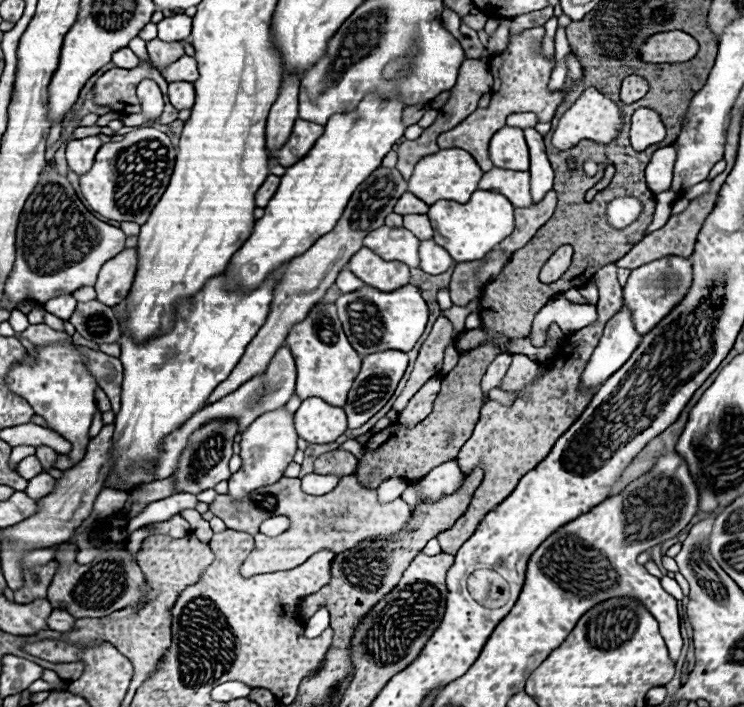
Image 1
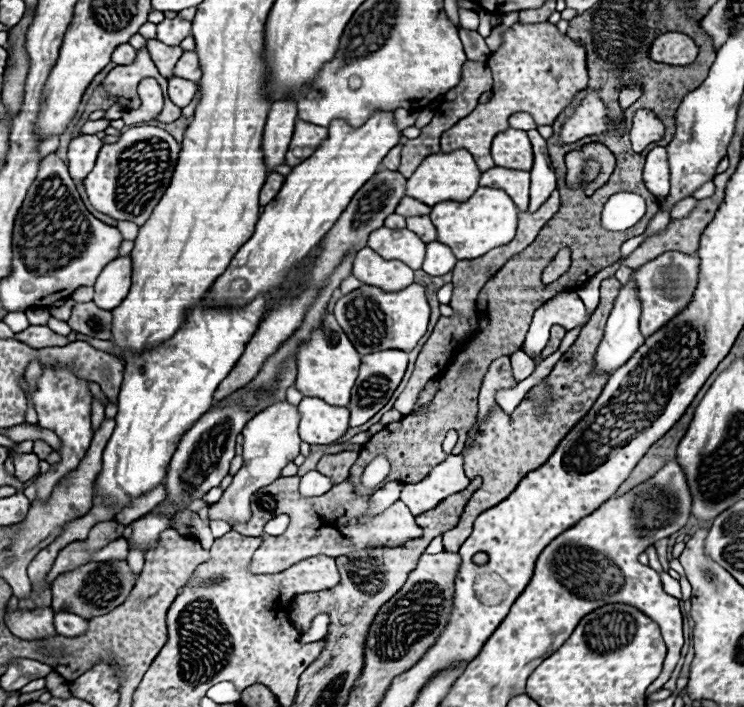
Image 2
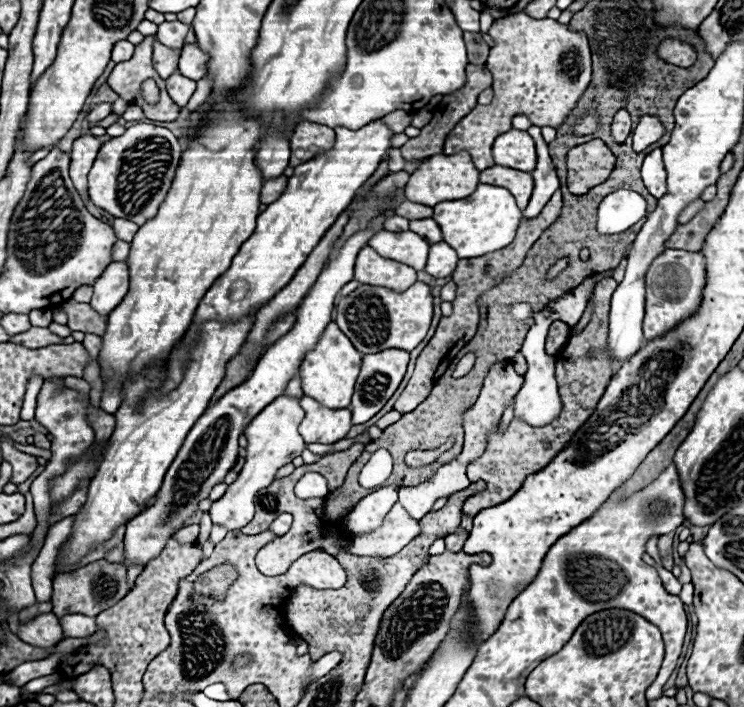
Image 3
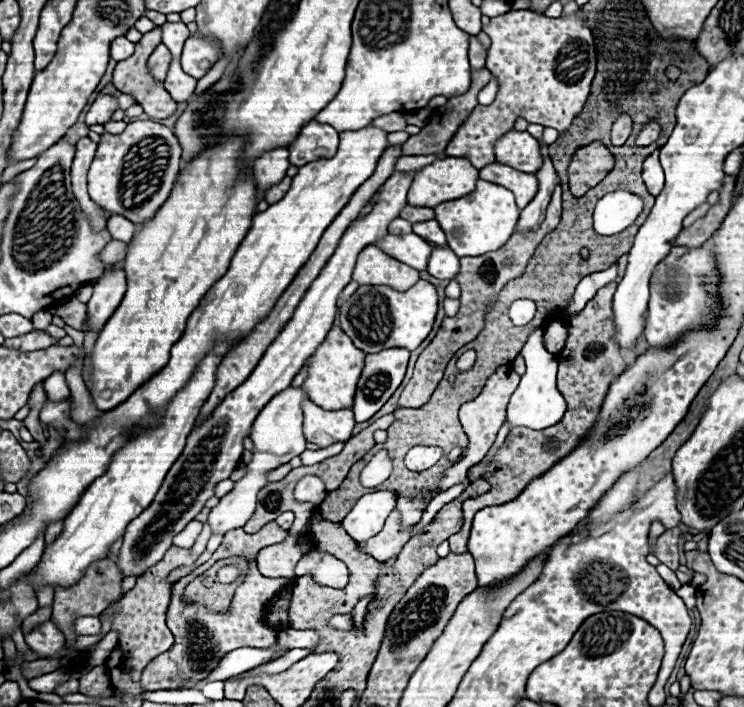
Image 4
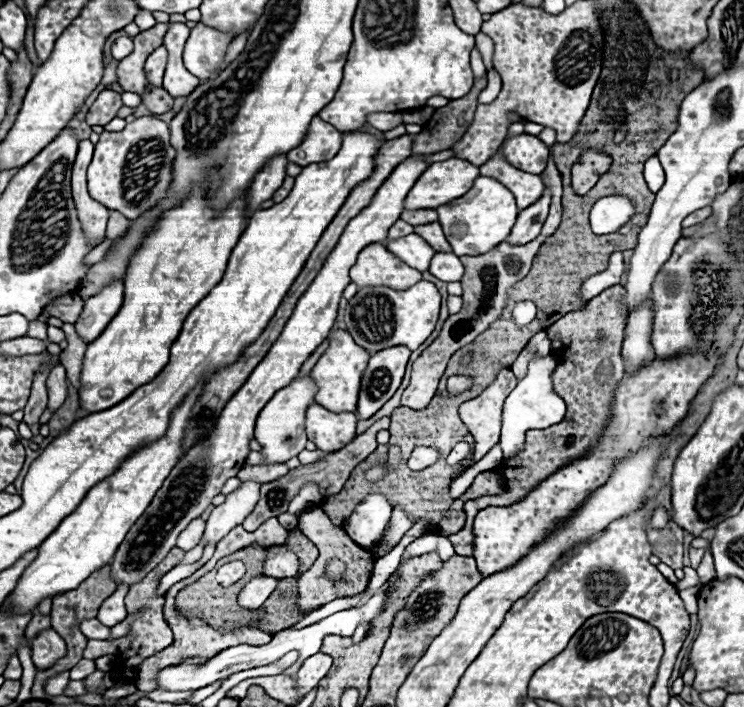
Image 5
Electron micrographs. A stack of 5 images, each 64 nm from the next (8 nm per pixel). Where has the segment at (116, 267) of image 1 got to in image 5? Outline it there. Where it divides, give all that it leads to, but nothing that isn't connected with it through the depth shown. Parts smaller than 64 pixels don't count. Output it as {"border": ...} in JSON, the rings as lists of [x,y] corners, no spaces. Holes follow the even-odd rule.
{"border":[[[114,280],[108,286],[104,286],[98,294],[94,294],[94,298],[88,298],[84,302],[84,312],[76,322],[76,330],[84,338],[84,342],[90,344],[94,338],[98,338],[98,334],[102,334],[102,330],[120,310],[122,296],[124,280]]]}

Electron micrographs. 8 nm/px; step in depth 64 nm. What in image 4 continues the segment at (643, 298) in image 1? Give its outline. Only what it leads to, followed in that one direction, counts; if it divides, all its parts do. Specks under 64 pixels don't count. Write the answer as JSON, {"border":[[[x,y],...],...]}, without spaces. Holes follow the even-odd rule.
{"border":[[[712,244],[700,248],[674,246],[670,254],[656,266],[650,278],[650,302],[644,326],[644,338],[650,346],[670,346],[686,330],[710,324],[716,318],[718,298],[714,296],[718,284]]]}

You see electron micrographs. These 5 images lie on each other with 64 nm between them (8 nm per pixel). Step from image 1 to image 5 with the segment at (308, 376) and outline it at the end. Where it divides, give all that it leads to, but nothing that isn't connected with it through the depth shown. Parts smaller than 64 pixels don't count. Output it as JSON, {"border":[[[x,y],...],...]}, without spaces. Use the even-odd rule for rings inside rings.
{"border":[[[336,330],[330,334],[330,344],[320,356],[320,360],[314,364],[310,378],[318,386],[318,392],[314,396],[316,404],[324,406],[326,410],[332,412],[354,412],[356,402],[358,402],[358,390],[360,390],[360,378],[366,368],[370,354],[356,346],[356,342],[350,338],[346,330]]]}

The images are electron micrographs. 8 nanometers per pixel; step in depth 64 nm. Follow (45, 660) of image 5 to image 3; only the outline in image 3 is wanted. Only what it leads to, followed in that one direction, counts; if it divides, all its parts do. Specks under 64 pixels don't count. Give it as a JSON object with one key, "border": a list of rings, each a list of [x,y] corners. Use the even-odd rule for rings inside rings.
{"border":[[[52,612],[40,614],[26,622],[20,622],[18,636],[20,636],[20,640],[40,646],[40,648],[52,648],[64,638],[62,628],[58,626],[58,618]]]}

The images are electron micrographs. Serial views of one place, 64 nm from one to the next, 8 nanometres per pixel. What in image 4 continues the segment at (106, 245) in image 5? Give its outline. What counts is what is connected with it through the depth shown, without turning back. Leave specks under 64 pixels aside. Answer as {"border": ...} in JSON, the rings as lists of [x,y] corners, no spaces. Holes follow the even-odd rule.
{"border":[[[112,240],[112,242],[104,248],[104,252],[102,252],[100,258],[102,258],[106,264],[118,264],[118,262],[124,262],[124,258],[126,258],[126,244]]]}

